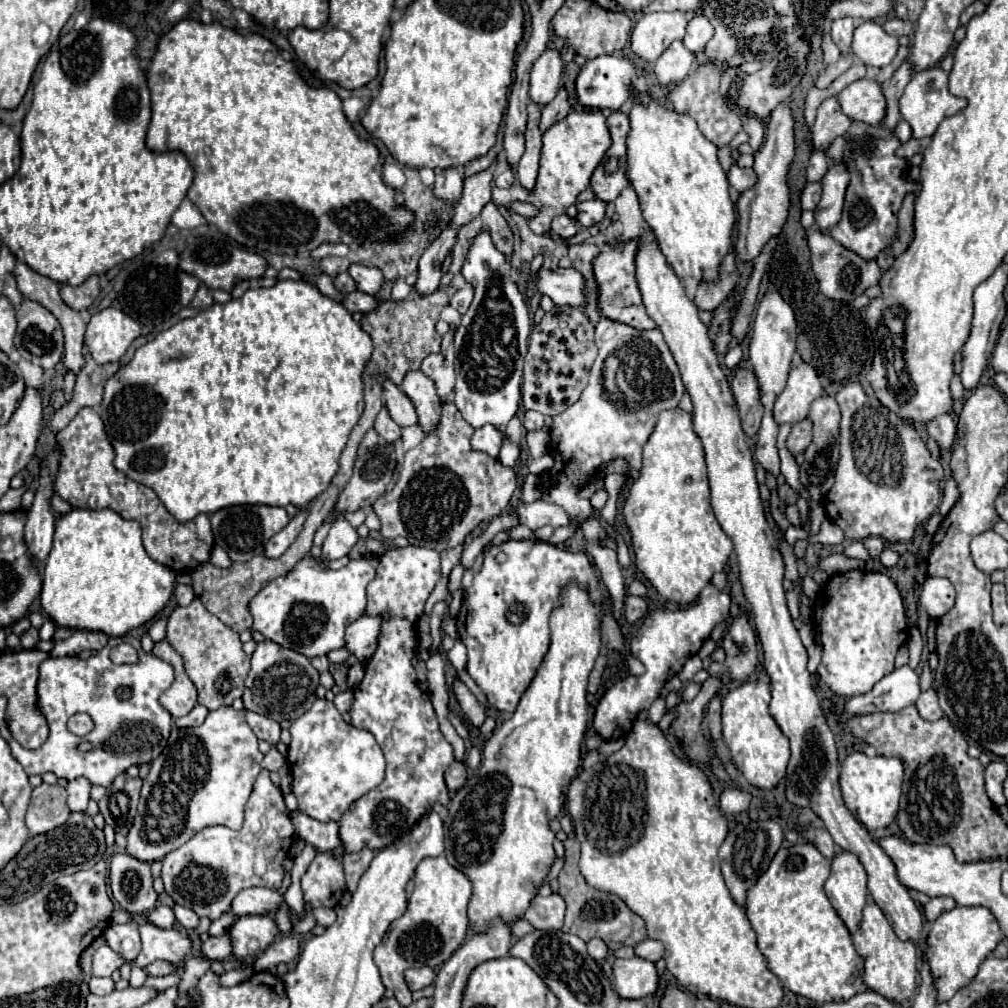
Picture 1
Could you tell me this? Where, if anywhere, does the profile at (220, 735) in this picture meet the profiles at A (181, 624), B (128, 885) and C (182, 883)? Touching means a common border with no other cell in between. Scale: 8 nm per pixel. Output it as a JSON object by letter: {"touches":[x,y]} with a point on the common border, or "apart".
{"A":{"touches":[220,707]},"B":{"touches":[135,857]},"C":{"touches":[202,829]}}

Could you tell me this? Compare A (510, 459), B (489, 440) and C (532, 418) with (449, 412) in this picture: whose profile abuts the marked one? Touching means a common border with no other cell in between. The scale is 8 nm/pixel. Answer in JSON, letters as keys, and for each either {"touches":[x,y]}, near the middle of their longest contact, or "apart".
{"A":{"touches":[505,465]},"B":{"touches":[477,450]},"C":"apart"}

